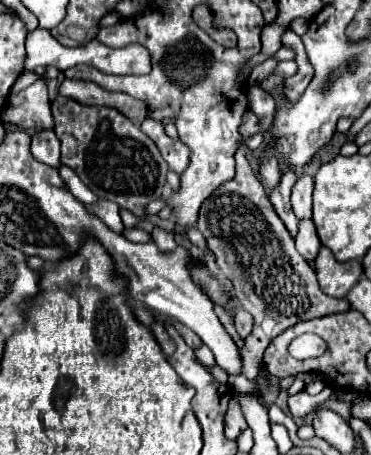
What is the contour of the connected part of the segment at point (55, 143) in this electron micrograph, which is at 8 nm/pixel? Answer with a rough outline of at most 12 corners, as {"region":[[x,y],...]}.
{"region":[[53,130],[31,136],[31,154],[59,166],[59,140]]}

